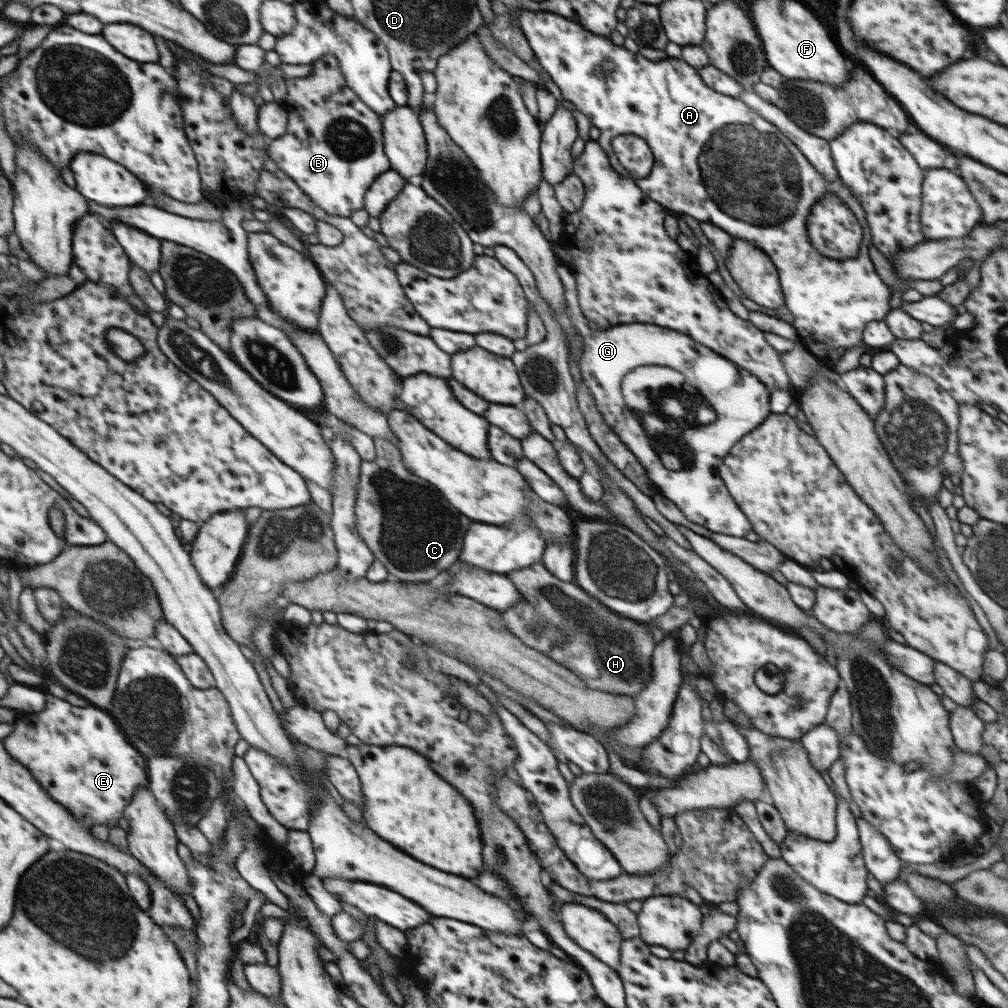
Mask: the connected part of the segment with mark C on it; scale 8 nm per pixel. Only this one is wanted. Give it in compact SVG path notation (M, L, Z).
M373 439L377 457L374 460L363 460L360 465L359 486L355 504L355 527L357 533L379 560L389 575L400 582L418 585L429 582L442 571L448 571L462 550L463 538L472 520L468 520L452 506L446 497L427 480L410 472L401 459L399 448L390 441Z

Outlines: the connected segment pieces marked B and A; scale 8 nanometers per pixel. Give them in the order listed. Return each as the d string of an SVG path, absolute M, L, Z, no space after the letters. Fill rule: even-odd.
M331 54L312 64L310 75L285 81L288 92L281 104L287 114L286 133L269 141L268 157L298 184L314 204L318 204L318 208L322 208L326 214L348 218L364 208L364 195L368 187L391 168L383 148L382 118L366 107L352 88L346 85L338 60Z
M519 8L510 16L519 26L525 44L534 51L536 60L562 91L564 100L572 103L600 131L597 142L616 172L634 180L666 212L677 216L682 213L699 222L715 224L730 236L762 249L771 258L779 274L786 308L794 315L791 325L797 330L798 342L806 347L808 353L816 356L822 365L834 368L845 352L863 344L866 325L883 320L891 311L892 292L880 278L869 255L869 246L873 242L866 211L842 179L824 178L770 121L758 116L756 110L748 108L740 100L714 92L702 82L697 70L681 58L649 60L639 52L634 53L612 43L610 37L595 35L574 20L553 12ZM604 60L612 60L612 72L606 72L602 66ZM628 134L646 140L653 152L653 171L646 178L633 178L612 151L612 140ZM825 194L835 194L840 198L862 226L863 239L858 256L854 258L836 260L822 256L810 240L808 215Z

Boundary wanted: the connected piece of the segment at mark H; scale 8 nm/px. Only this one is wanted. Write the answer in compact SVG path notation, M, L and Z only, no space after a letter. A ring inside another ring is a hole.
M541 561L505 576L514 582L516 589L534 606L534 610L542 618L546 618L546 626L554 624L558 632L566 632L570 628L571 638L550 650L548 655L569 668L578 679L584 681L586 687L633 697L640 694L642 688L652 680L651 658L654 640L652 634L644 632L642 624L638 624L638 621L619 616L604 607L604 604L596 598L590 598L586 591L574 582L558 580L546 570Z

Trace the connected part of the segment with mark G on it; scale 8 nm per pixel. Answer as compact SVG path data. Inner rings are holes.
M561 261L557 263L557 271L563 280L570 320L583 338L583 355L579 361L581 378L593 394L603 420L627 444L639 463L642 463L647 477L657 488L658 496L665 496L670 504L676 504L690 522L700 524L714 533L738 538L746 536L753 530L751 522L725 487L719 468L730 449L745 434L762 424L771 413L769 388L757 376L712 352L710 348L694 342L691 336L682 336L683 332L648 323L613 325L605 330L592 329L579 305L574 273ZM650 364L670 366L682 372L688 384L694 386L717 412L716 422L708 426L698 426L698 430L684 432L692 454L692 466L684 468L682 472L664 472L664 461L656 449L650 448L650 438L637 413L624 401L621 387L624 376L636 366Z

